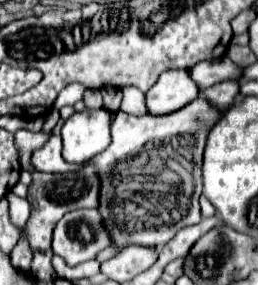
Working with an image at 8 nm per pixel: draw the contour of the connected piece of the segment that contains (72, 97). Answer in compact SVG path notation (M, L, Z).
M68 84L60 94L58 98L54 100L54 106L56 110L60 110L62 106L74 106L80 98L82 98L82 92L84 92L84 86L82 84Z

